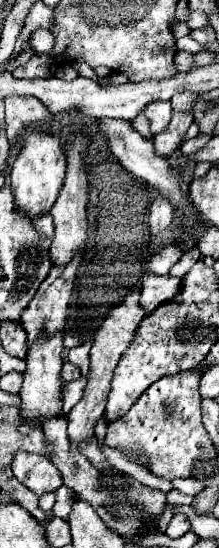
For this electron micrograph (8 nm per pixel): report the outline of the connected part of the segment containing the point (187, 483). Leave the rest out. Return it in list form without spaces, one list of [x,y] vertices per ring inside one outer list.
[[[176,478],[176,480],[172,480],[172,484],[174,484],[174,488],[178,488],[182,494],[188,494],[188,496],[194,496],[194,494],[198,494],[198,490],[202,488],[202,482],[198,482],[196,478]]]

